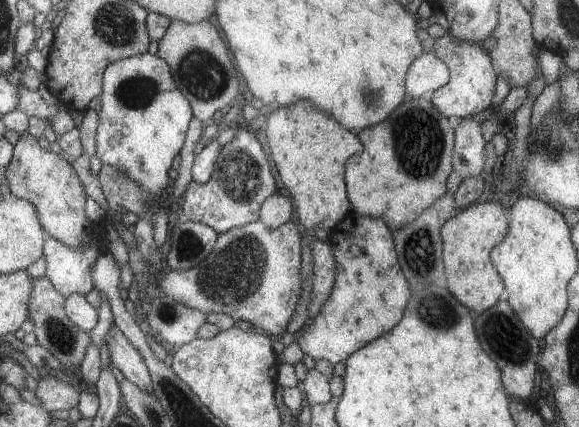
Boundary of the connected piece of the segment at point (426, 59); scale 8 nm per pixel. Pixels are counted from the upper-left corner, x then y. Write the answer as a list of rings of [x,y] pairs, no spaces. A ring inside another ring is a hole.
[[[431,52],[421,54],[408,68],[405,76],[405,93],[409,98],[427,97],[430,92],[449,81],[449,69]]]

